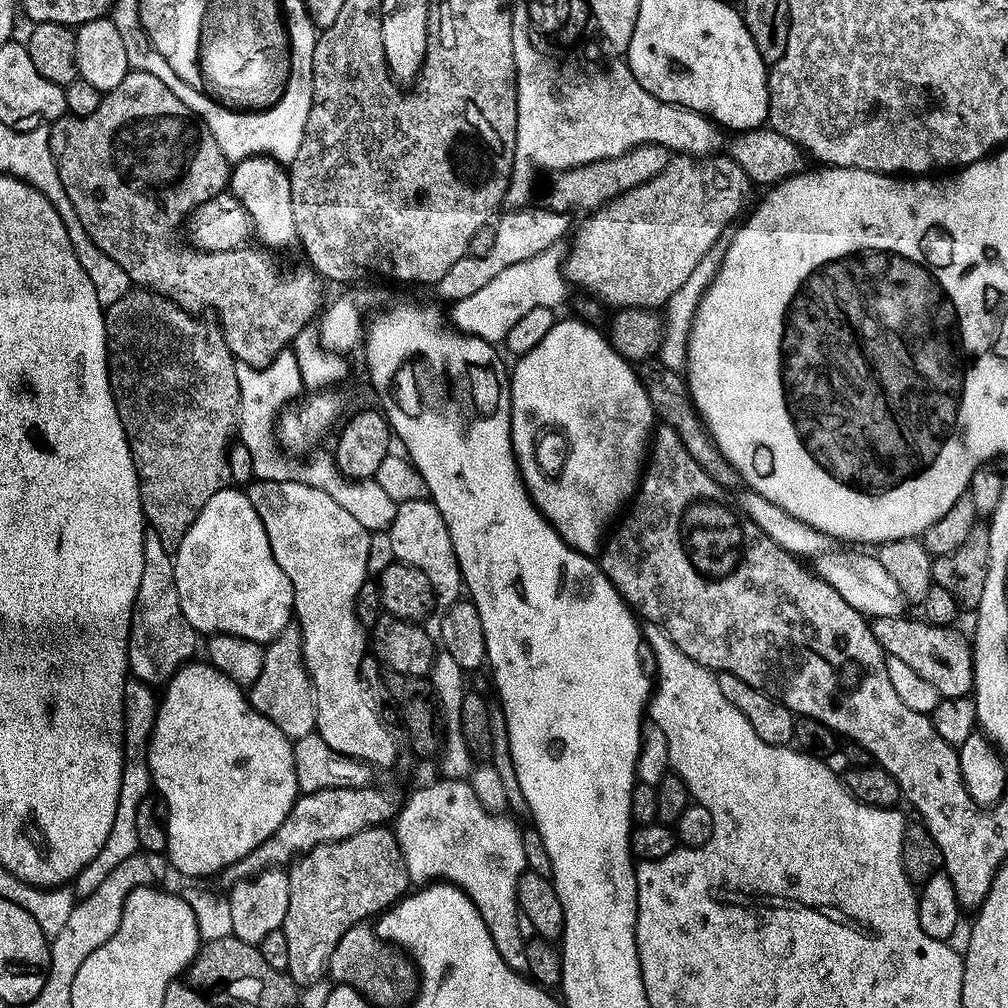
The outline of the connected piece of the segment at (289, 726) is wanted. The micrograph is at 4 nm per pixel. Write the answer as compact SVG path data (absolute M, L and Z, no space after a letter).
M285 628L284 632L265 647L262 674L246 692L248 702L258 714L270 718L282 734L295 742L303 736L313 735L316 727L316 701L312 691L312 679L304 669L304 651L300 645L300 629Z

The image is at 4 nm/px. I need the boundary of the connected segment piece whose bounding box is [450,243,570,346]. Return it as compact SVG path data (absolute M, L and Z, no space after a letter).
M557 243L546 250L542 250L540 254L534 254L534 258L526 258L526 262L514 262L514 266L506 266L506 270L502 270L502 274L497 274L495 278L490 278L490 282L486 282L486 286L482 286L482 290L477 290L475 294L470 294L470 298L462 298L455 301L451 305L451 327L455 331L463 332L465 336L477 336L488 344L496 346L506 340L510 328L530 310L534 310L535 307L555 309L557 307L556 304L562 303L564 295L570 291L570 285L564 278L564 269L562 267L566 259L566 252L565 249L562 250L561 248L561 245Z

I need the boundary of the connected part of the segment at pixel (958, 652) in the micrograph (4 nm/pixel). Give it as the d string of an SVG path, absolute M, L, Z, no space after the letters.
M908 614L902 616L878 616L871 621L874 638L878 638L884 653L894 658L902 658L902 662L906 662L906 666L910 666L919 677L926 678L926 682L930 682L930 686L934 686L934 690L938 690L941 697L958 698L959 696L968 696L973 691L973 649L970 647L969 641L967 639L964 641L962 637L955 636L951 627L930 624L923 618L911 620L910 616Z

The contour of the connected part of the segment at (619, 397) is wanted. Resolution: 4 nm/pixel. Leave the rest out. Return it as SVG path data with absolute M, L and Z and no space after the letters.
M557 319L552 329L528 353L517 359L516 365L510 368L512 386L512 451L516 453L516 462L520 466L520 477L528 488L536 508L554 526L554 530L575 552L596 554L601 551L609 531L608 523L621 515L622 509L636 495L640 487L642 473L646 467L646 453L650 448L650 437L654 432L654 413L652 403L646 394L644 384L640 380L637 369L629 361L624 360L612 349L612 342L603 331L591 328L580 320Z

